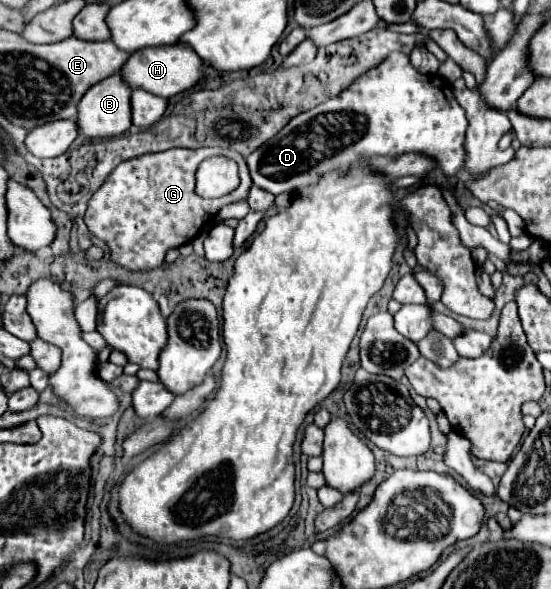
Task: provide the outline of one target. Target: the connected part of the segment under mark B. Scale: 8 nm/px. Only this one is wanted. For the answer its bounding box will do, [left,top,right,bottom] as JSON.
[76,74,132,140]

